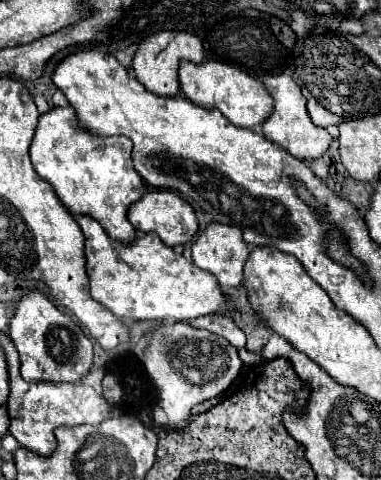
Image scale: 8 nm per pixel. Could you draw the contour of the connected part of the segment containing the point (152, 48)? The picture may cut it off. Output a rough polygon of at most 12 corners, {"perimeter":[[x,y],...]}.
{"perimeter":[[185,31],[141,41],[131,69],[155,95],[179,93],[181,59],[201,63],[201,41]]}

